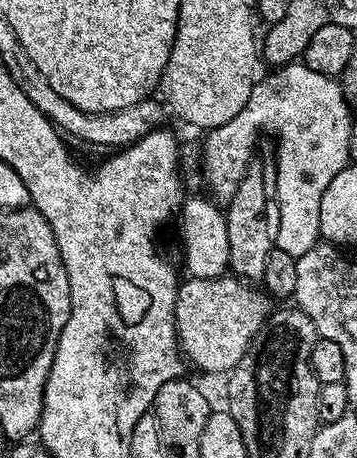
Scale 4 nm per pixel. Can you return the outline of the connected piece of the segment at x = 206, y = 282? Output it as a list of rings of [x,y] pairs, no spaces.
[[[189,276],[178,285],[173,309],[177,345],[190,363],[193,361],[209,374],[224,375],[243,360],[251,340],[268,322],[271,313],[270,295],[264,289],[252,290],[249,286],[252,285],[248,281],[236,276],[213,279]]]

